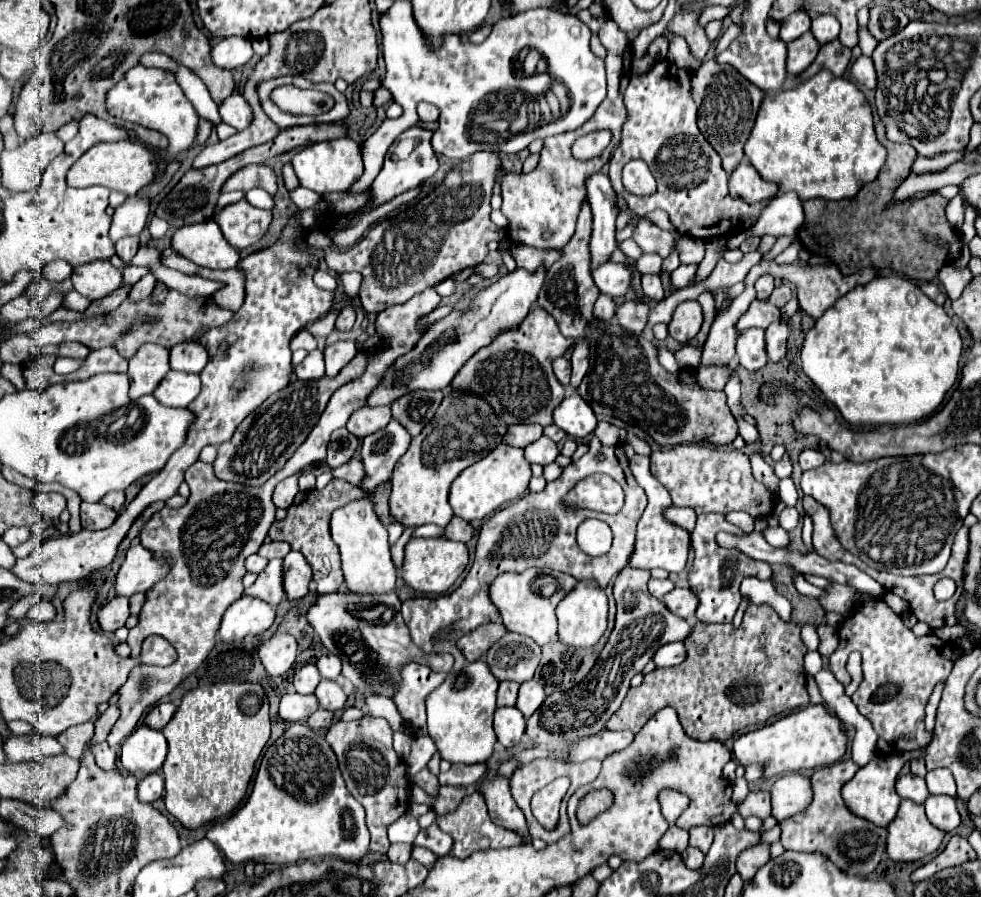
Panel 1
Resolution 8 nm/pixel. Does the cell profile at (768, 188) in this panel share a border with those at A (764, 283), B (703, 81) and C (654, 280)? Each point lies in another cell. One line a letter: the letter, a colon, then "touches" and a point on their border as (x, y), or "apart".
A: apart
B: touches (736, 165)
C: apart

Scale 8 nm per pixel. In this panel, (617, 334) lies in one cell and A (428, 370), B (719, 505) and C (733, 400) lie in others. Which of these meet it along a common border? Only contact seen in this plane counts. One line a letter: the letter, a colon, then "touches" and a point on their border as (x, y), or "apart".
A: touches (541, 286)
B: touches (693, 443)
C: touches (728, 405)

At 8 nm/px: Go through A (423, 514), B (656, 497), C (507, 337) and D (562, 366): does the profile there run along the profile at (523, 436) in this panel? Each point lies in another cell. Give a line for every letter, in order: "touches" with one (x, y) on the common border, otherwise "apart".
A: touches (505, 434)
B: apart
C: touches (527, 423)
D: apart

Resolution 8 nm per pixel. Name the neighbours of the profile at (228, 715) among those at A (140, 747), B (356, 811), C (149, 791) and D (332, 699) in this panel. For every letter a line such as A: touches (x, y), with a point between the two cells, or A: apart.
A: touches (165, 739)
B: touches (229, 814)
C: touches (163, 782)
D: apart

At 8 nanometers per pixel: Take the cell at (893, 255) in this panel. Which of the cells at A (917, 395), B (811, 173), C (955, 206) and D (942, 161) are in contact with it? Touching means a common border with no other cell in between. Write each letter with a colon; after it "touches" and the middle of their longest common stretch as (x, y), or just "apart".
A: touches (901, 275)
B: touches (865, 184)
C: touches (947, 218)
D: touches (913, 163)

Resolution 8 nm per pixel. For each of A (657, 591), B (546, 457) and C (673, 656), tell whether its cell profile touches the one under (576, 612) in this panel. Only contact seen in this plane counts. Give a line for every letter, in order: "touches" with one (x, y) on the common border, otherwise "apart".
A: apart
B: apart
C: apart

